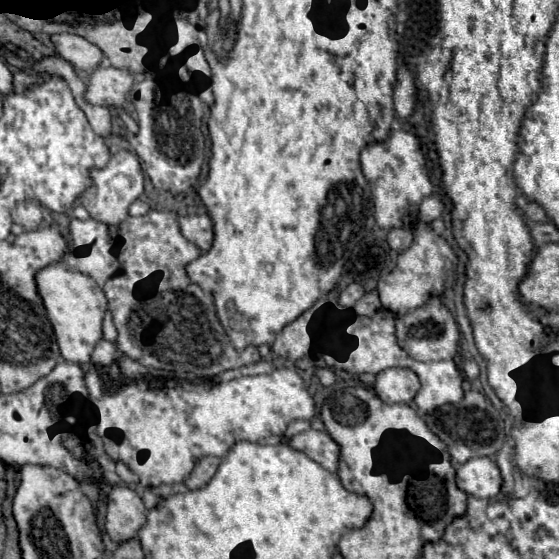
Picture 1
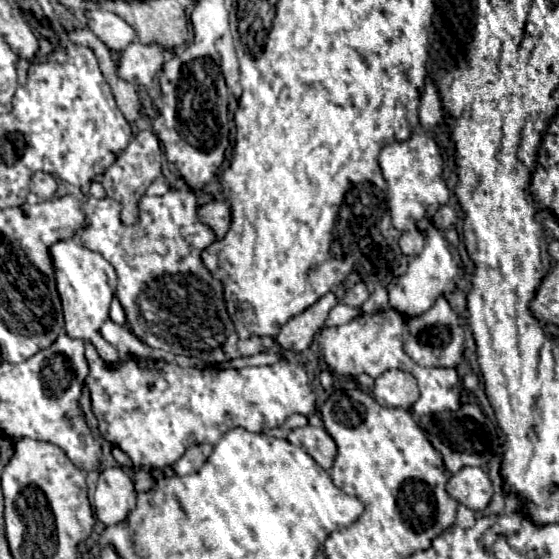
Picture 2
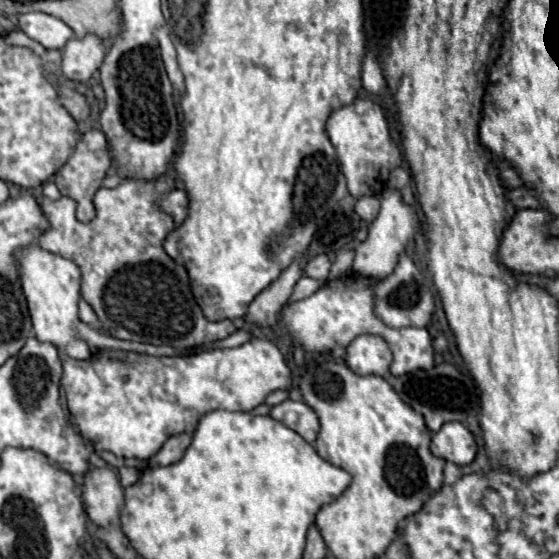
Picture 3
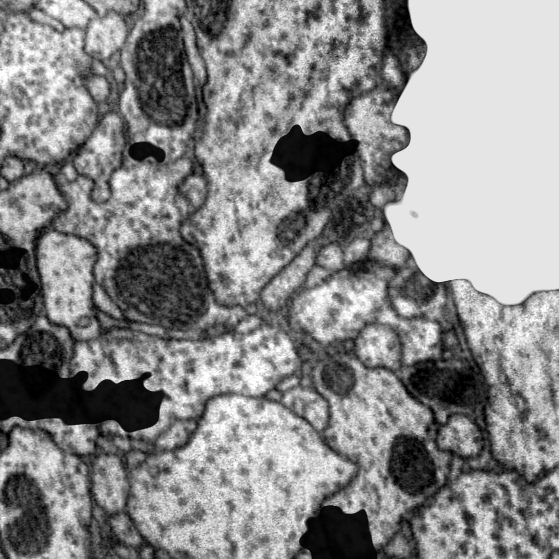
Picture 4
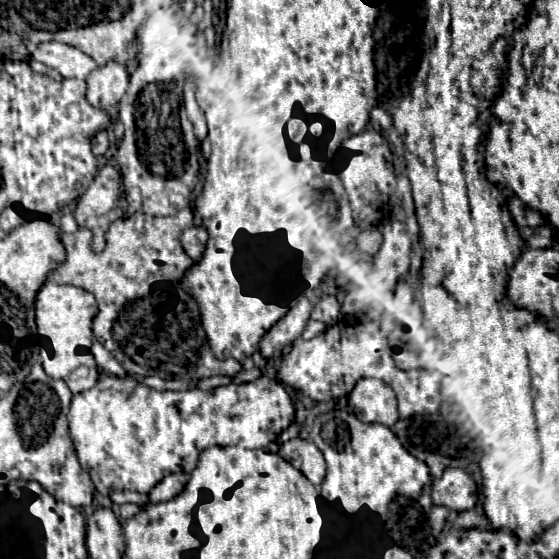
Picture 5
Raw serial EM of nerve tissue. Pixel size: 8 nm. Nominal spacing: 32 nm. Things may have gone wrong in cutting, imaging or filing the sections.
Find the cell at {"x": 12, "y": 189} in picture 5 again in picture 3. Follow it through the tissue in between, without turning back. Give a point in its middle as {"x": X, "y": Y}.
{"x": 10, "y": 124}

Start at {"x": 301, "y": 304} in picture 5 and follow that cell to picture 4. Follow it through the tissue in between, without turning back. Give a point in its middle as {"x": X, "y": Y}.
{"x": 291, "y": 279}

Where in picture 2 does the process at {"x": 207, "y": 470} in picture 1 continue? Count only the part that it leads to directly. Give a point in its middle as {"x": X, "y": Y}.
{"x": 193, "y": 461}

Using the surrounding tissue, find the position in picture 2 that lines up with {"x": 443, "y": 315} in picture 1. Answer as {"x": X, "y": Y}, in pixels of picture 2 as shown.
{"x": 449, "y": 323}

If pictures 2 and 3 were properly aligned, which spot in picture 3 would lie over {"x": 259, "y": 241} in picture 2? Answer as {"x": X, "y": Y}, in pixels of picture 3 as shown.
{"x": 217, "y": 223}

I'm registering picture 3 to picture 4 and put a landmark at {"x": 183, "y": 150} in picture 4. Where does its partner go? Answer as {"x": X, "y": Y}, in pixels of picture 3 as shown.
{"x": 166, "y": 167}

